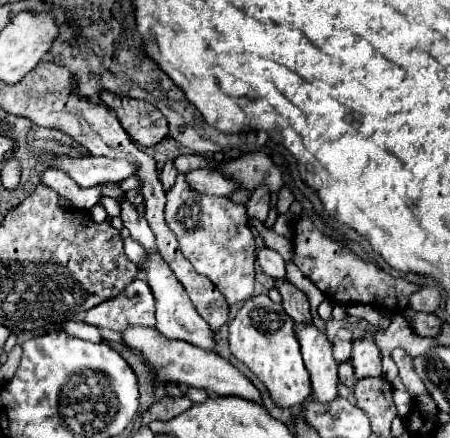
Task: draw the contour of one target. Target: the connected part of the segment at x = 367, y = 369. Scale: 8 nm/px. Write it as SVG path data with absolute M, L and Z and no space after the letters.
M363 337L363 339L353 341L351 365L355 369L357 379L381 375L381 355L379 355L379 349L371 337Z

